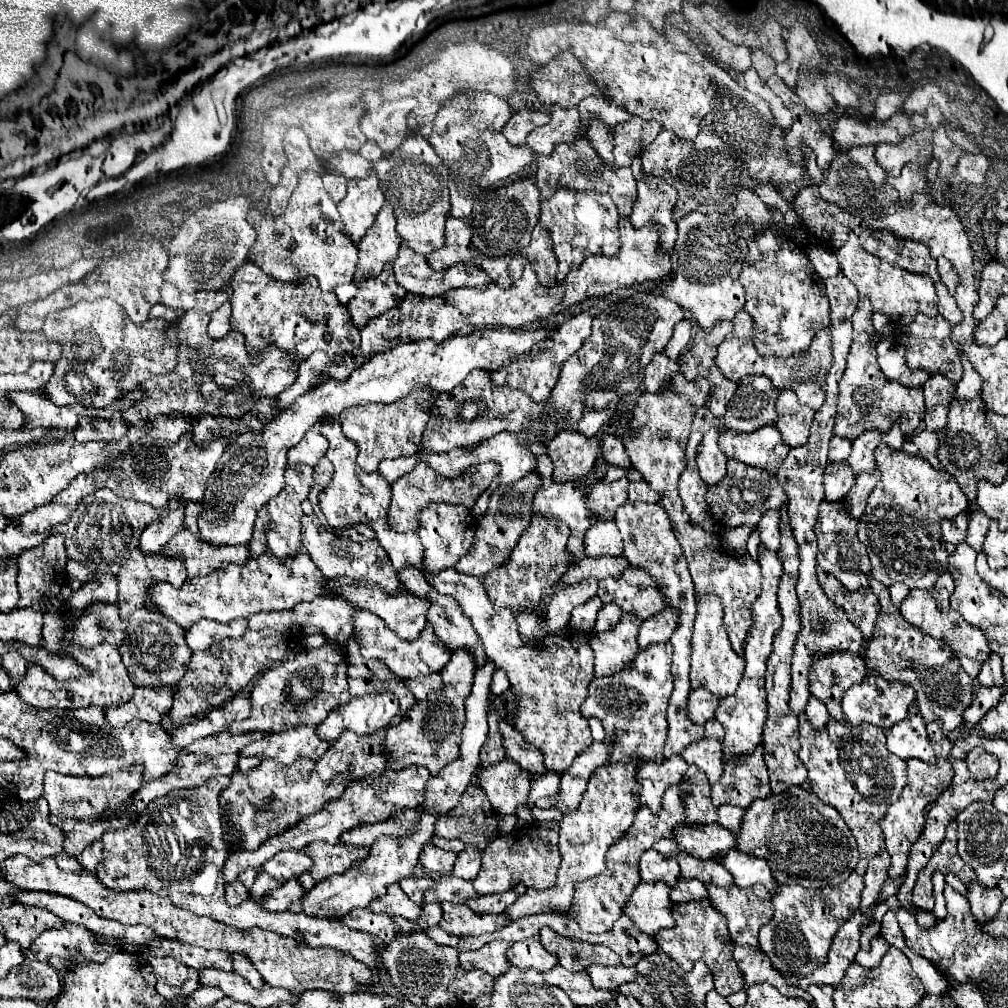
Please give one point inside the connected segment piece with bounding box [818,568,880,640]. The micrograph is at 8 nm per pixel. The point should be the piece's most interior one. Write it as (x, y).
(862, 607)

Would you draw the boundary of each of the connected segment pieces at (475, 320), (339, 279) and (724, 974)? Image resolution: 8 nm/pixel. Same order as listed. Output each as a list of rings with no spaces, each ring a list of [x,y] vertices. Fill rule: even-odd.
[[[620,218],[620,256],[588,256],[584,264],[576,270],[572,270],[562,282],[556,286],[542,286],[538,278],[534,276],[534,270],[530,264],[526,264],[524,274],[518,282],[514,282],[512,288],[504,290],[498,288],[498,284],[490,284],[486,288],[456,288],[450,290],[438,298],[426,298],[426,296],[412,296],[408,294],[398,306],[388,310],[386,314],[380,314],[372,318],[362,331],[360,331],[361,342],[354,352],[342,352],[342,356],[326,356],[326,352],[312,352],[308,358],[302,360],[296,382],[284,390],[278,396],[278,408],[288,408],[298,396],[306,394],[310,388],[316,388],[314,380],[326,372],[332,380],[346,380],[358,364],[362,366],[372,352],[382,351],[383,348],[394,347],[407,342],[432,338],[432,340],[446,340],[462,326],[504,326],[504,328],[524,328],[534,322],[542,322],[550,318],[554,312],[564,312],[572,304],[586,300],[590,296],[602,296],[610,294],[620,286],[632,286],[642,284],[648,280],[668,280],[672,276],[670,266],[670,254],[660,248],[660,232],[656,224],[648,224],[640,230],[636,230],[628,218]]]
[[[304,170],[300,182],[290,196],[288,208],[282,216],[272,216],[256,206],[248,212],[248,222],[256,228],[258,240],[250,248],[250,262],[258,264],[262,272],[282,280],[304,280],[308,276],[318,278],[324,292],[334,290],[340,284],[348,284],[354,278],[358,260],[358,248],[342,234],[342,220],[336,204],[328,196],[322,184],[322,176],[316,170]]]
[[[708,900],[676,904],[672,914],[674,914],[676,926],[670,930],[662,928],[654,936],[658,942],[658,948],[664,950],[672,960],[676,960],[684,970],[692,970],[694,962],[698,962],[698,960],[706,962],[710,966],[710,970],[714,972],[714,984],[716,984],[716,992],[720,996],[730,996],[730,994],[742,990],[744,978],[738,968],[738,962],[734,960],[734,954],[730,948],[730,944],[732,944],[730,932],[726,930],[726,920],[722,920],[722,914],[716,908],[712,908]]]

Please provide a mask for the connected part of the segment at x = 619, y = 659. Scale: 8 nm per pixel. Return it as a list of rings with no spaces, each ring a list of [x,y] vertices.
[[[624,612],[622,620],[608,632],[592,632],[590,644],[596,654],[596,676],[612,676],[626,668],[638,654],[638,616]]]

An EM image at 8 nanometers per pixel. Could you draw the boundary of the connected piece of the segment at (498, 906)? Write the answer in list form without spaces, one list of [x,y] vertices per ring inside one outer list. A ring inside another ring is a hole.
[[[522,884],[506,890],[506,892],[500,892],[500,894],[490,894],[490,896],[478,896],[476,900],[468,900],[466,904],[478,912],[478,914],[502,914],[506,912],[506,908],[510,904],[514,904],[514,900],[518,900],[518,896],[524,892],[526,888]]]

